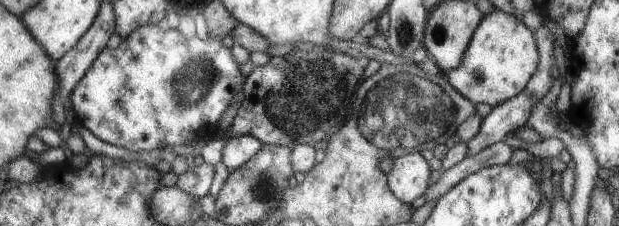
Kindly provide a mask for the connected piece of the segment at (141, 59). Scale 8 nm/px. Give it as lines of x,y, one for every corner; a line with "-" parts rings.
172,23
168,27
147,24
147,26
139,26
139,30
135,30
129,38
124,38
117,48
107,47
101,53
87,76
77,85
71,101
75,106
76,118
81,120
84,126
90,129
98,138
115,144
115,146
123,146
127,150
137,152
139,150
151,151
153,148
167,148
167,146
191,145
195,144
199,139
207,140
207,136
211,136
211,128
217,126
221,114
233,104
235,94
239,94
239,90
244,88
245,79
241,74
241,70
239,70
239,65
235,62
231,49
227,48
222,40
211,38
209,35
203,40
198,38
197,35
193,36
193,38
185,38

